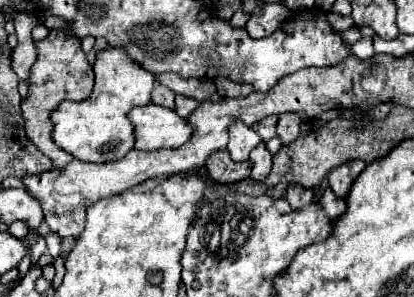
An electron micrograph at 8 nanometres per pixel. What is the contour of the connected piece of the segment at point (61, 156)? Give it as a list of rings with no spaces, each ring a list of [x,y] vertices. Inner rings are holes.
[[[51,30],[51,34],[45,40],[35,42],[35,46],[37,46],[37,60],[31,68],[29,92],[21,102],[23,104],[23,118],[25,118],[25,132],[27,132],[29,140],[45,156],[49,156],[53,160],[53,168],[63,168],[73,158],[71,158],[71,154],[57,148],[57,144],[53,142],[49,114],[63,100],[85,100],[85,98],[89,98],[89,94],[93,90],[93,68],[87,62],[85,52],[81,50],[81,42],[63,30]]]

